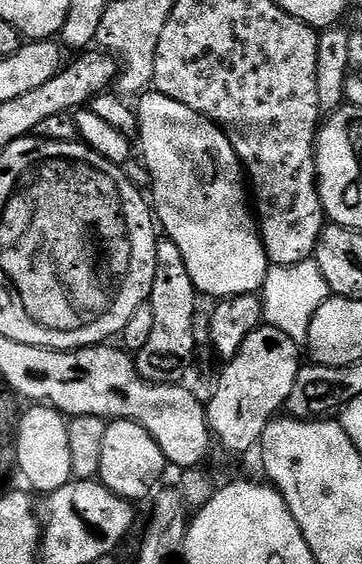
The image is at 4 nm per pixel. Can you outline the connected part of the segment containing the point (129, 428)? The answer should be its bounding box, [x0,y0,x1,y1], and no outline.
[98,421,169,503]

